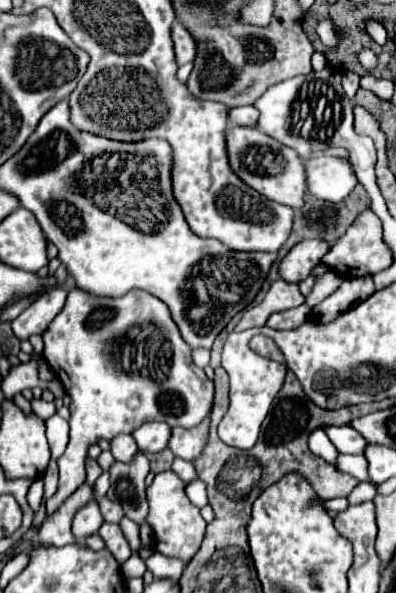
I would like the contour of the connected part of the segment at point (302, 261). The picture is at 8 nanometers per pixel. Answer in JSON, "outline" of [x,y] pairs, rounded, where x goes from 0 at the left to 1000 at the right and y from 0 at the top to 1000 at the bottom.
{"outline":[[[783,403],[753,410],[707,444],[707,467],[732,477],[768,474],[798,447],[813,444],[813,430],[833,423],[838,410],[813,410],[808,403]]]}

